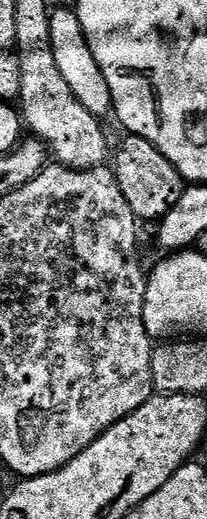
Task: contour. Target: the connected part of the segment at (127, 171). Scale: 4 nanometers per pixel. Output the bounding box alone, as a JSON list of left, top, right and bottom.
[113,133,185,221]

